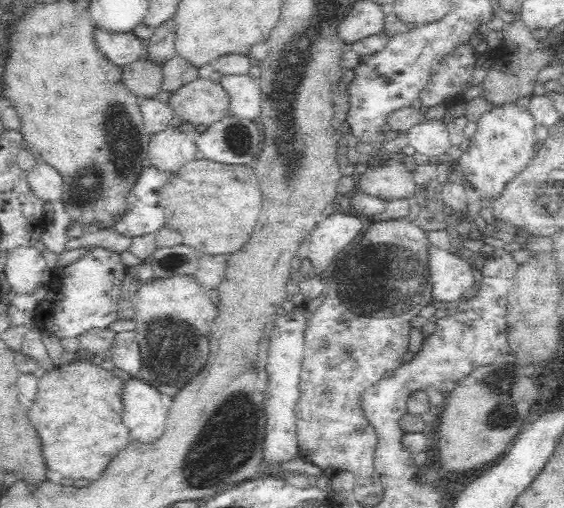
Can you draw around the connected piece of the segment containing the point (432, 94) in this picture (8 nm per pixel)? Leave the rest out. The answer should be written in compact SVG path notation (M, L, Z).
M467 43L459 46L455 53L443 58L431 74L427 85L421 90L421 104L428 108L435 107L447 98L458 97L470 81L477 60L477 55L472 53Z

